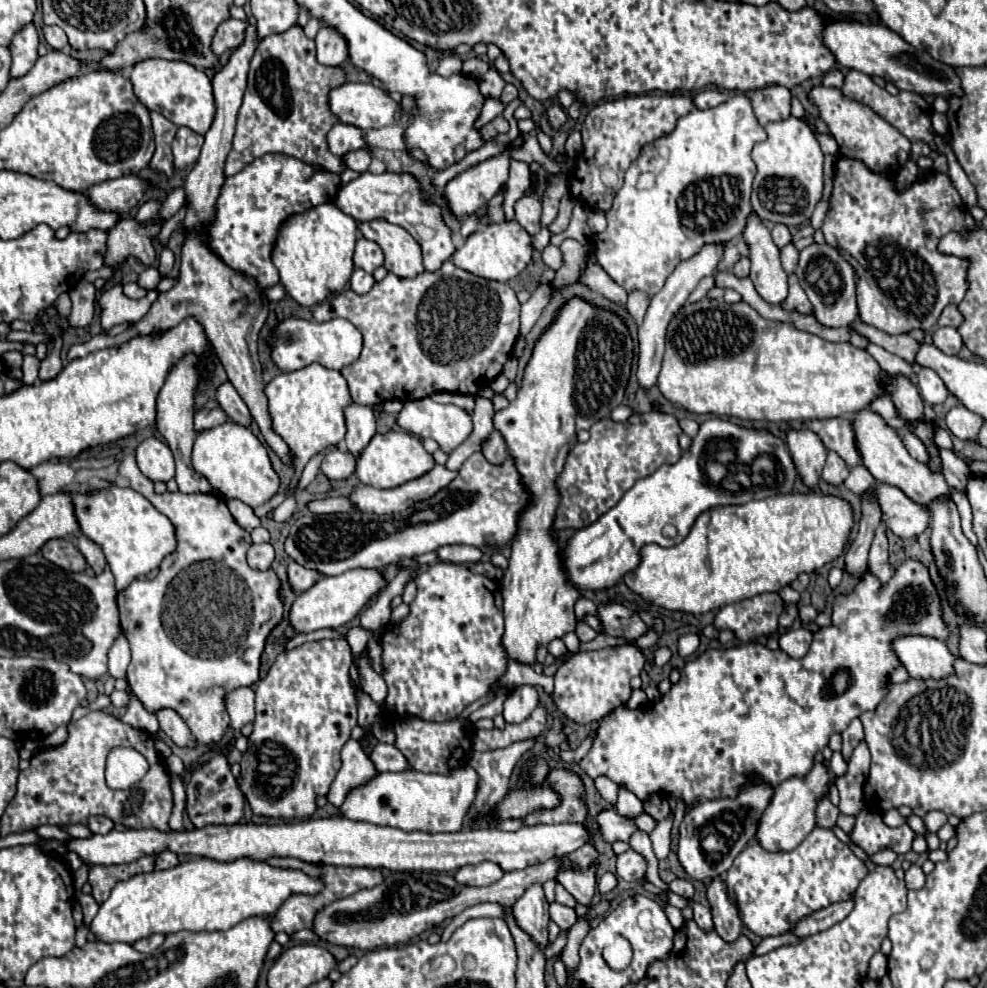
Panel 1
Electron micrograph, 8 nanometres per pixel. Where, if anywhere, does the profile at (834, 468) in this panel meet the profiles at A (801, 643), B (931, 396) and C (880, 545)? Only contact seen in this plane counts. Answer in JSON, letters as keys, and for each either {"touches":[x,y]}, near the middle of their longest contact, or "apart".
{"A":"apart","B":"apart","C":"apart"}

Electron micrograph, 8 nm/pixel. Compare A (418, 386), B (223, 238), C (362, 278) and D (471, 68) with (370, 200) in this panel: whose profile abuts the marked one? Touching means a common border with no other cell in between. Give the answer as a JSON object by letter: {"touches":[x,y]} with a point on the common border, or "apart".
{"A":{"touches":[438,268]},"B":{"touches":[337,193]},"C":"apart","D":"apart"}

